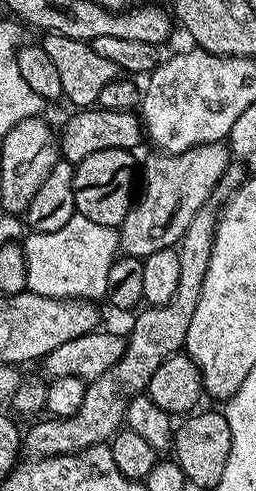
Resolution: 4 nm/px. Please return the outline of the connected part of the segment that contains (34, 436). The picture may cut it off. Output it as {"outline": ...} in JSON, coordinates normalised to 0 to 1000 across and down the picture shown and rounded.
{"outline":[[[816,411],[758,436],[742,460],[727,460],[727,477],[684,507],[695,517],[695,591],[680,607],[645,619],[602,619],[566,625],[566,635],[527,637],[531,654],[516,660],[516,678],[496,678],[484,703],[484,725],[414,754],[379,774],[355,776],[336,794],[336,811],[305,835],[273,851],[156,851],[125,864],[86,888],[86,912],[125,933],[164,929],[254,929],[277,921],[316,921],[371,904],[434,898],[484,864],[492,827],[574,792],[586,770],[602,770],[602,754],[648,737],[648,729],[691,723],[719,709],[727,672],[742,672],[742,648],[758,648],[758,631],[773,623],[773,607],[789,599],[789,574],[805,566],[805,542],[820,542],[820,517],[844,483],[844,450],[852,424]]]}

